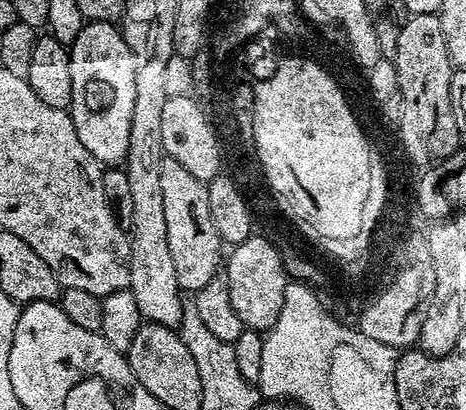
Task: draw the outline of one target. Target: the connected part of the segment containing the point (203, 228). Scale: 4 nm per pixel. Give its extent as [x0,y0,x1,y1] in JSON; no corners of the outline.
[162,157,222,293]

